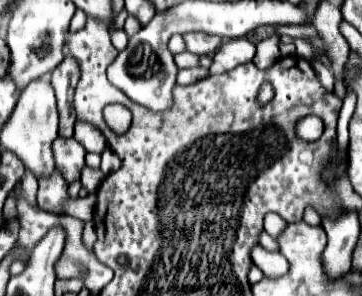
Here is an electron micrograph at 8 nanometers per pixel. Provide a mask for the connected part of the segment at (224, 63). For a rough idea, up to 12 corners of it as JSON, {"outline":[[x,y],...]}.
{"outline":[[246,38],[224,42],[212,58],[210,74],[224,74],[250,62],[256,46]]}

